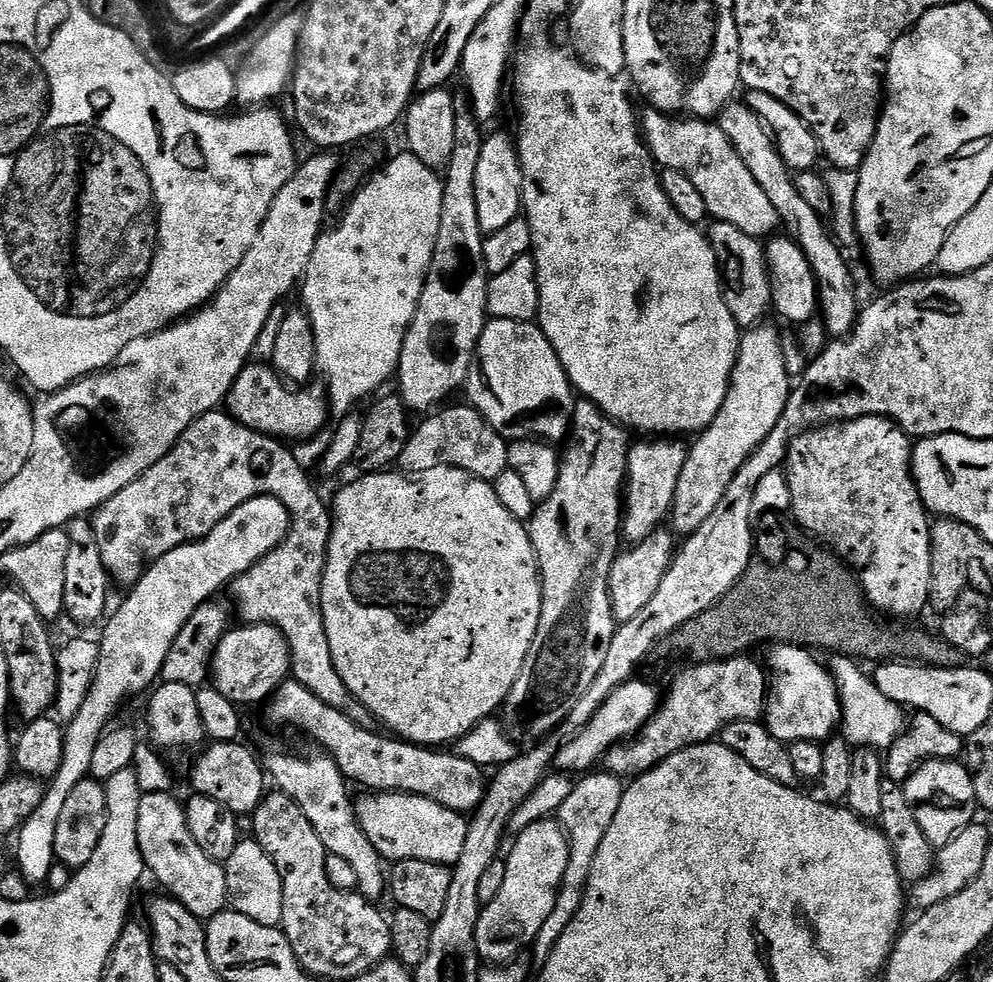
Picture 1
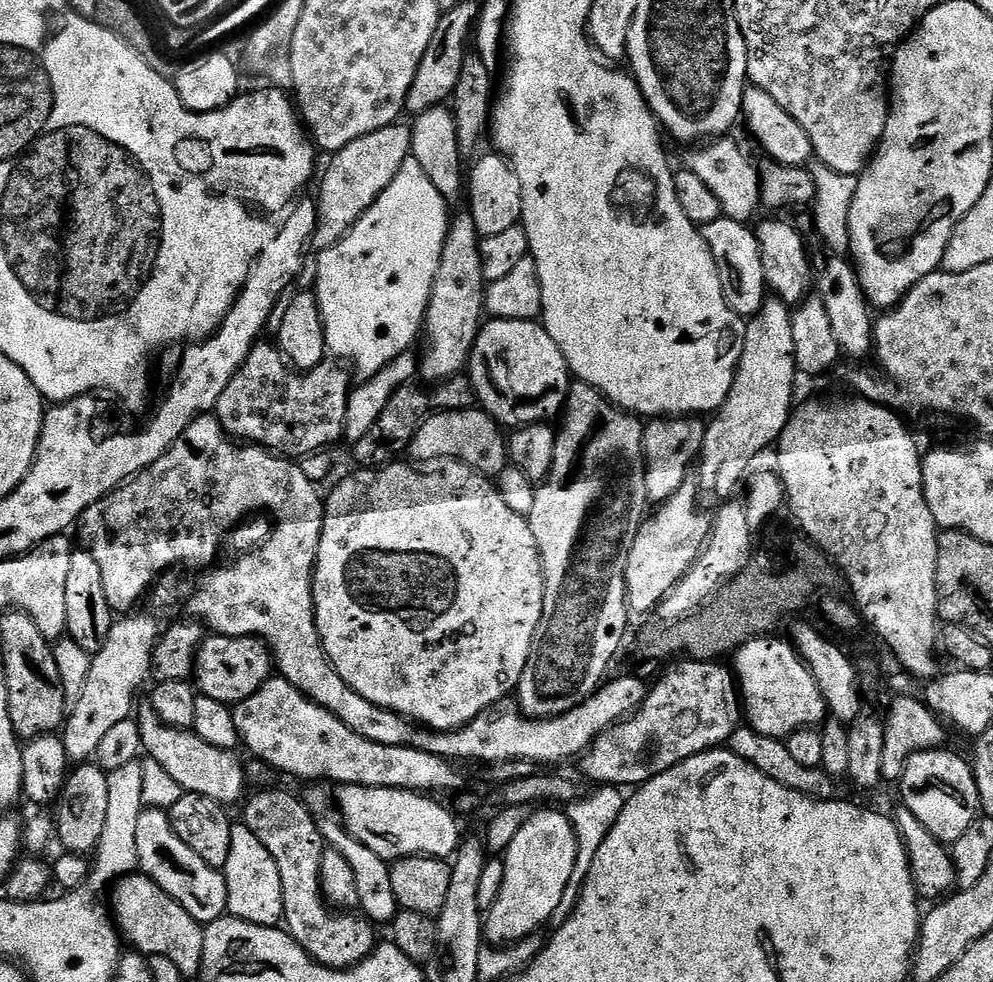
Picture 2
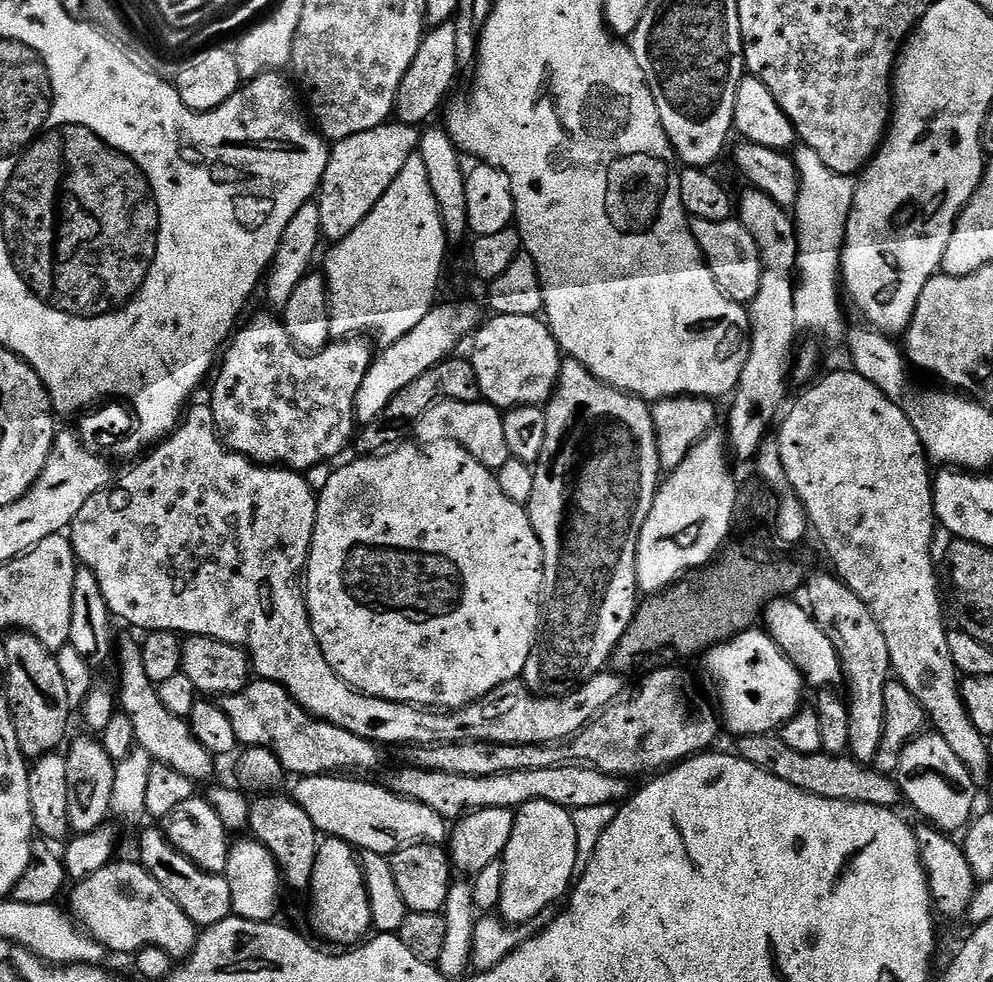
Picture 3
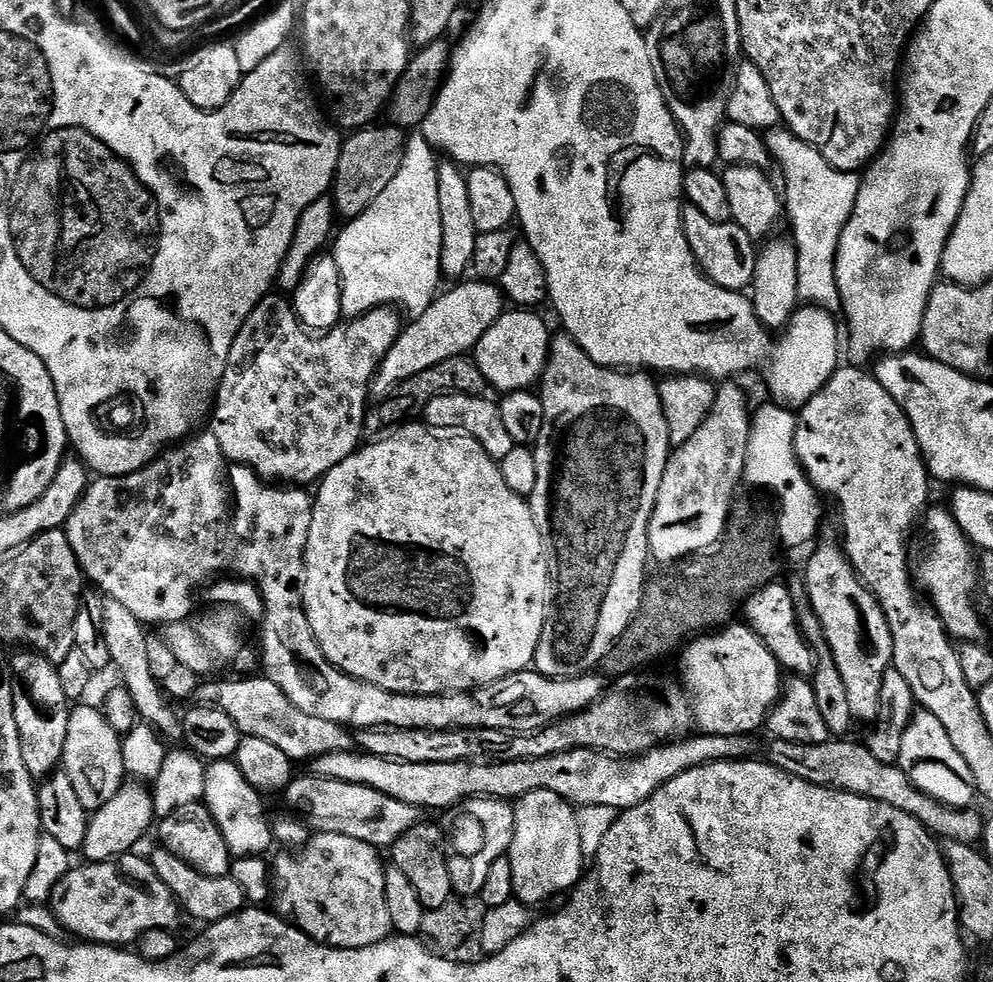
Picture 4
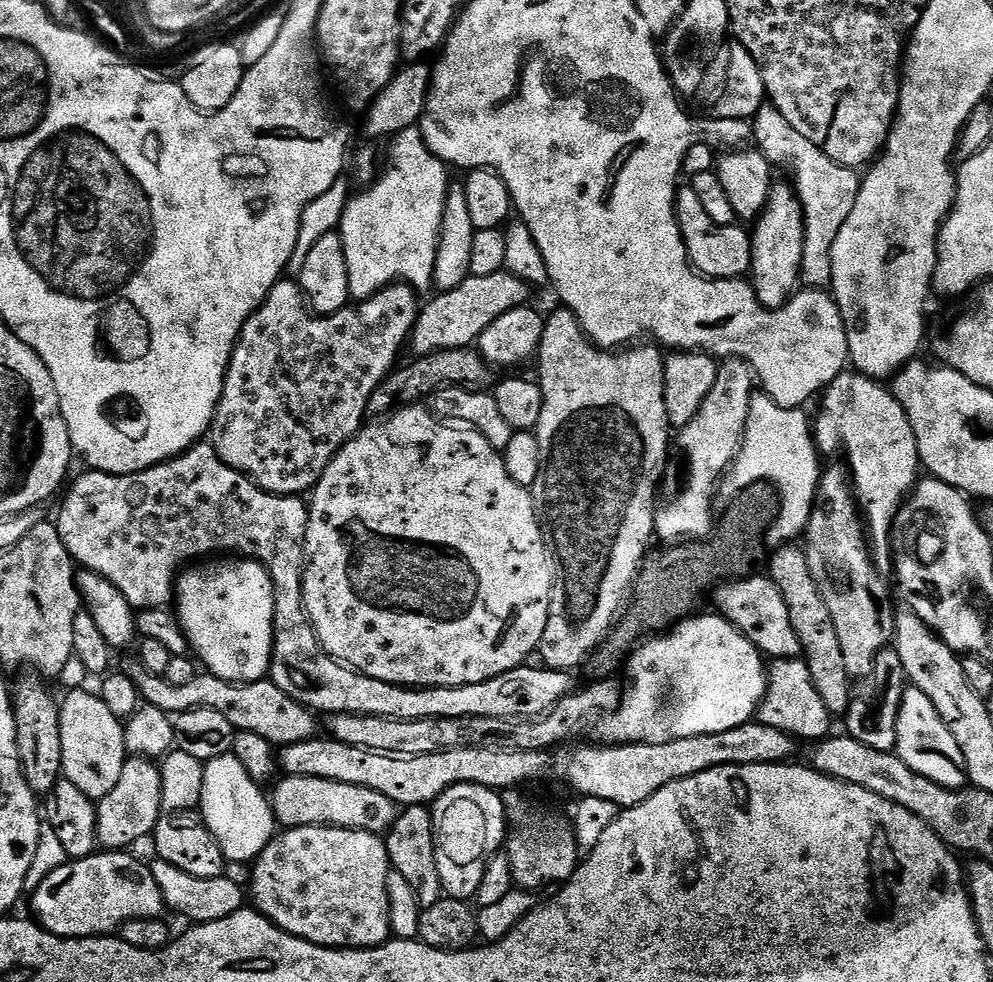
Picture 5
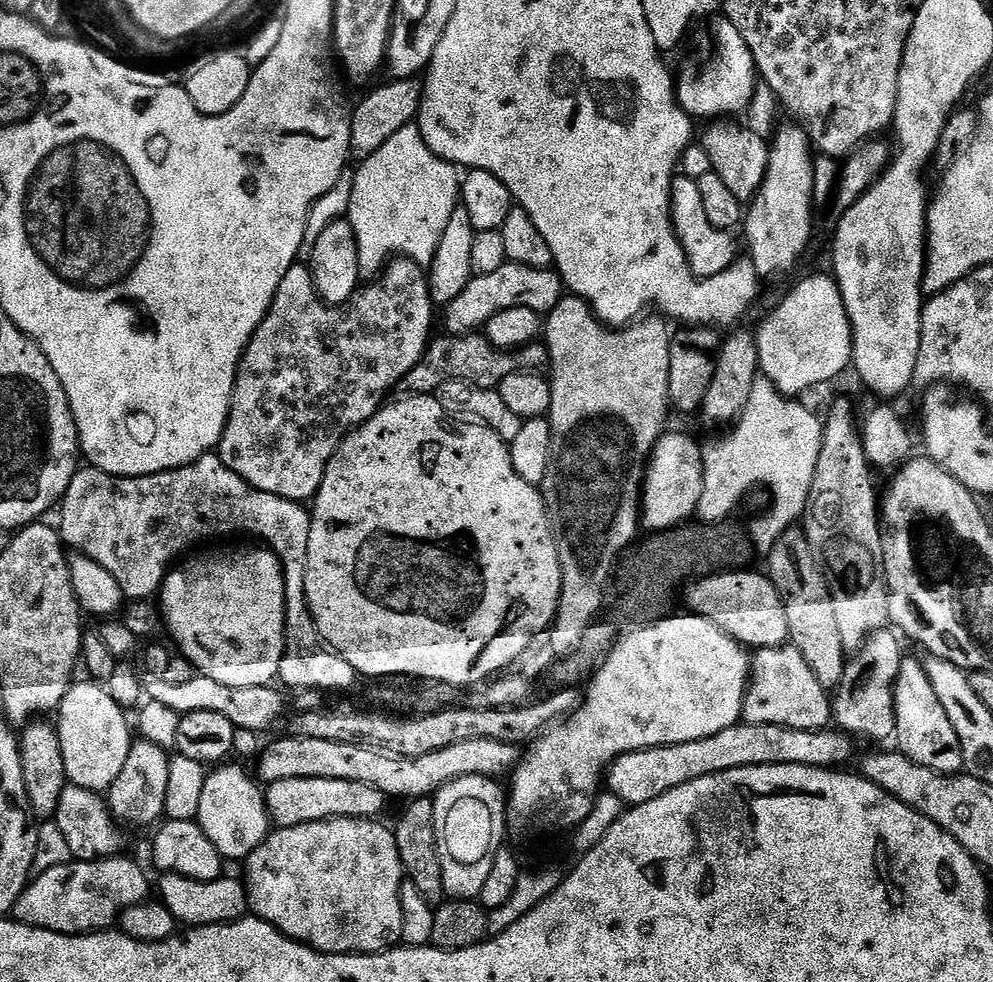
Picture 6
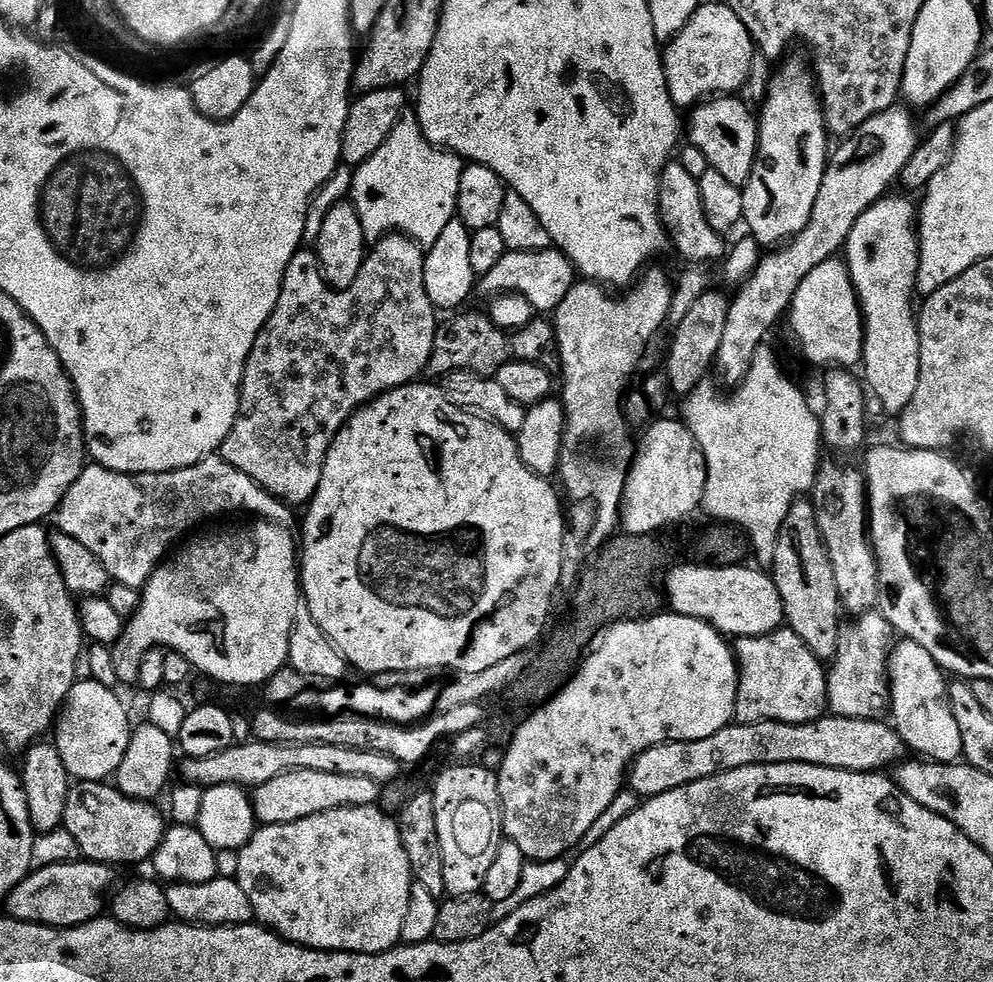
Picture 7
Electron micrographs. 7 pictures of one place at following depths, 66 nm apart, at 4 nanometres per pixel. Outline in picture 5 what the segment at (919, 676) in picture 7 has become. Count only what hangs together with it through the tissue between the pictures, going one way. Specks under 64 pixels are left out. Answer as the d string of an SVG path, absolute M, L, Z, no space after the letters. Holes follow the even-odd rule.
M915 686L905 687L904 690L900 717L896 723L894 752L902 758L902 762L906 762L906 766L910 766L910 770L914 770L914 774L922 774L922 778L930 778L930 782L938 786L960 790L969 783L966 758L962 758L962 749L954 739L954 734L950 734L950 726L946 726L946 722L942 722L942 714L934 710L934 702L930 702L930 698L926 698L926 694L922 694L922 690L918 690Z

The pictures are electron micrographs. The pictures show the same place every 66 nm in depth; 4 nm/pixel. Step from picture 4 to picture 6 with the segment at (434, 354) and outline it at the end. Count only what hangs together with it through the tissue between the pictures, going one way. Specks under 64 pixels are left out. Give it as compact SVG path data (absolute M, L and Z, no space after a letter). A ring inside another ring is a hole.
M509 262L502 266L502 270L494 270L494 274L473 276L466 290L446 305L445 312L448 313L444 316L444 324L448 328L445 329L452 334L472 334L483 329L499 312L511 308L529 308L547 314L565 292L559 275L552 268L530 268Z

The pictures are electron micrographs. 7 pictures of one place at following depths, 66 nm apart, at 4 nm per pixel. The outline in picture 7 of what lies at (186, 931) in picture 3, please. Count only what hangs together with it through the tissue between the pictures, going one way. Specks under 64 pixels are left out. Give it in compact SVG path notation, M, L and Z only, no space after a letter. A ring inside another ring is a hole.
M87 859L37 868L29 872L27 878L8 896L7 915L24 924L41 924L47 928L73 928L99 920L105 915L113 891L112 872L109 865Z

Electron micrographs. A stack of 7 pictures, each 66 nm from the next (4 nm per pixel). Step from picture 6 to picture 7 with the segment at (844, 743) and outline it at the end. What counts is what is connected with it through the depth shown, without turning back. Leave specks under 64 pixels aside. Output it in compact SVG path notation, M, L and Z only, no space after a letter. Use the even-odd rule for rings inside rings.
M826 714L821 720L805 724L769 720L761 724L733 722L718 730L718 734L710 734L710 738L669 740L667 744L659 744L641 754L632 763L626 780L637 797L651 798L742 766L809 764L851 772L880 772L901 763L905 756L902 738L891 723Z

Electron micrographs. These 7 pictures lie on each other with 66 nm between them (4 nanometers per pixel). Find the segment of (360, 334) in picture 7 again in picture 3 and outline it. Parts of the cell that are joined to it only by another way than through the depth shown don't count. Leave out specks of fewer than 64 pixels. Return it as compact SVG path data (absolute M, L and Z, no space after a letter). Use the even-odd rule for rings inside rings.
M279 315L276 316L256 316L244 329L241 327L235 333L234 339L227 347L222 363L219 365L220 374L216 378L216 385L212 388L212 400L210 407L214 414L216 430L221 440L231 451L242 454L248 460L255 460L261 466L279 466L301 474L307 473L307 468L316 468L319 464L324 464L327 460L332 460L344 447L353 443L358 432L358 421L356 419L356 399L358 398L358 386L362 386L362 378L366 378L366 370L370 370L374 359L374 344L371 339L362 336L351 338L340 338L335 342L330 342L321 352L305 354L296 347L296 343L290 338L290 334L284 328L284 321Z

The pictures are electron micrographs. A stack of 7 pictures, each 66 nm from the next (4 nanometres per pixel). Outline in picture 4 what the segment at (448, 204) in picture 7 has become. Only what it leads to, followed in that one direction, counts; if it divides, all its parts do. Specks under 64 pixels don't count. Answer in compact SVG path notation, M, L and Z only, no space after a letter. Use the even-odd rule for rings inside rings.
M423 134L409 135L397 176L364 213L349 219L344 224L345 228L339 229L330 255L338 262L338 270L342 274L342 310L345 317L355 318L375 308L395 306L401 313L409 312L409 317L415 318L426 314L436 300L442 288L442 214L438 210L441 161L436 160L436 156L437 149Z

